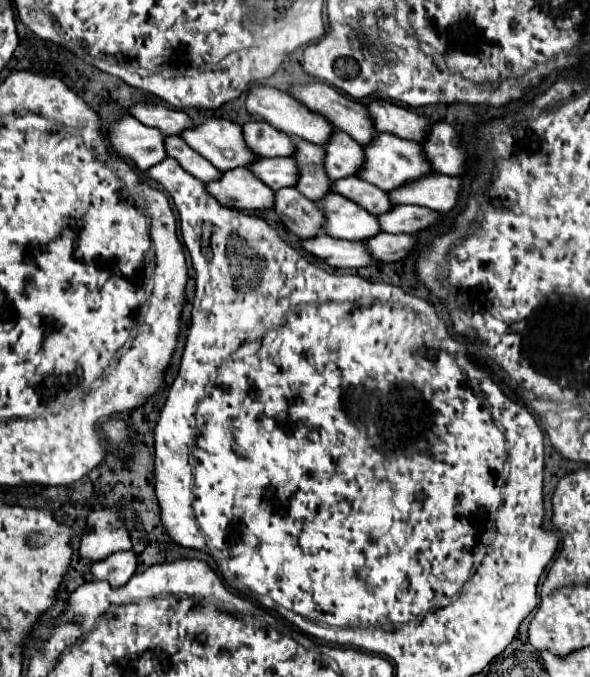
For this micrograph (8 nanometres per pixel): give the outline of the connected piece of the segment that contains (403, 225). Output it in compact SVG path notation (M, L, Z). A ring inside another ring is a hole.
M393 206L389 212L379 214L379 228L391 234L413 234L439 220L439 214L423 206Z

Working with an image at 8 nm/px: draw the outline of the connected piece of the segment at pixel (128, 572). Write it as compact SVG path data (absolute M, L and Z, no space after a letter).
M131 550L115 552L109 558L95 562L91 566L91 574L95 580L107 580L113 588L121 588L135 574L135 566L137 566L137 558Z

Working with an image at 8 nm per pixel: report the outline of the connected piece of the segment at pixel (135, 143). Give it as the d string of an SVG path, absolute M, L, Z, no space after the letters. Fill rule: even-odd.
M123 114L113 120L107 138L113 150L121 158L135 162L139 170L149 170L167 156L163 146L163 134L137 122L137 118L133 118L131 114Z

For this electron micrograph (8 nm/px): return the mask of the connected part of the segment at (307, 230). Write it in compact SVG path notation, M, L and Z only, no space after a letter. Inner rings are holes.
M281 188L275 192L275 212L279 220L299 238L311 238L321 234L323 216L317 204L297 194L293 188Z

